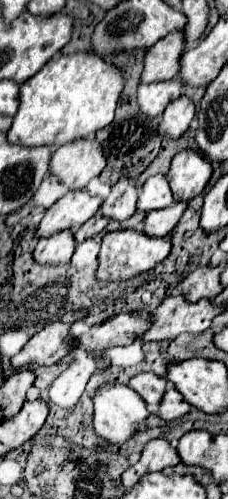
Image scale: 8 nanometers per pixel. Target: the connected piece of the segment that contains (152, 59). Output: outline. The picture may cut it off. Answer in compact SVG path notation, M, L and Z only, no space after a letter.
M172 32L158 40L146 54L142 82L160 82L176 78L180 70L180 58L186 50L184 32Z

